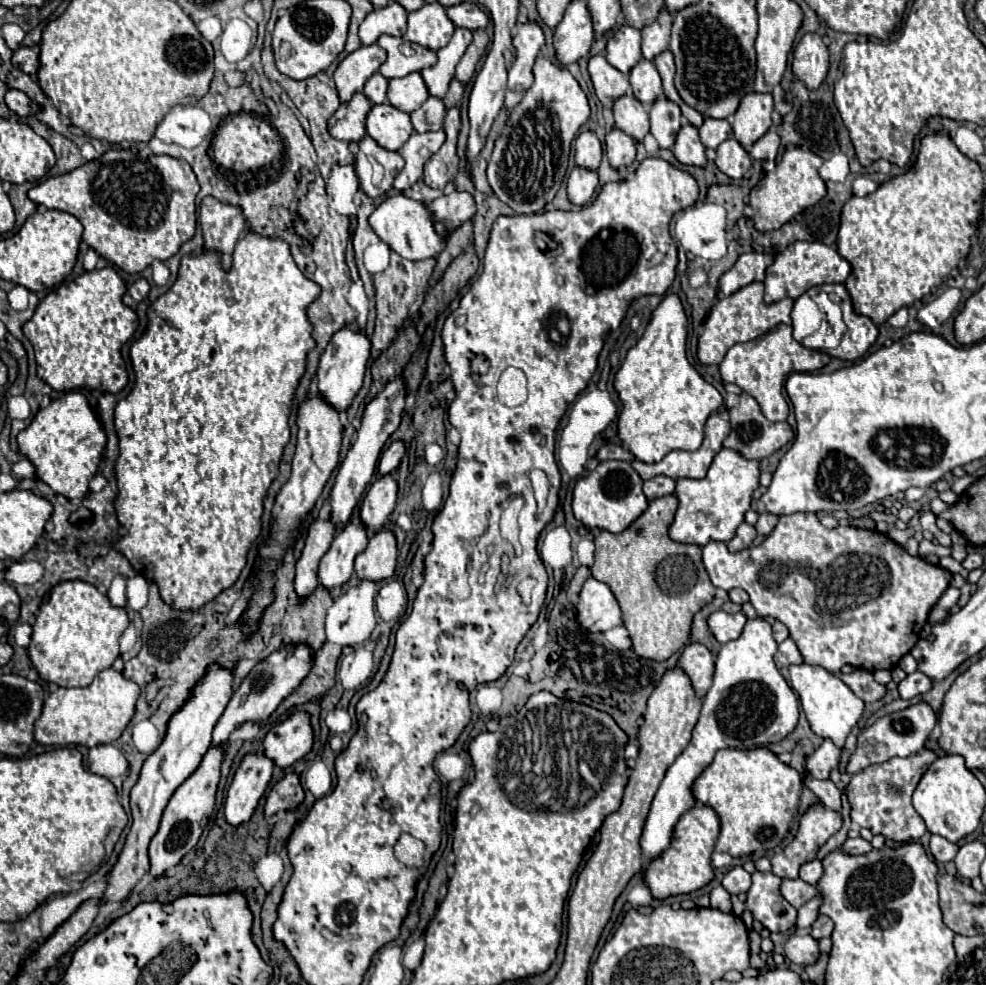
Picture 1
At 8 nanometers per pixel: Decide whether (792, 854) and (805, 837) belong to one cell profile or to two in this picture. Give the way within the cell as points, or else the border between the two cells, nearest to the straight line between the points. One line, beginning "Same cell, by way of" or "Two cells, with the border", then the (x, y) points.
Same cell, by way of (793, 852), (803, 852), (809, 844)

